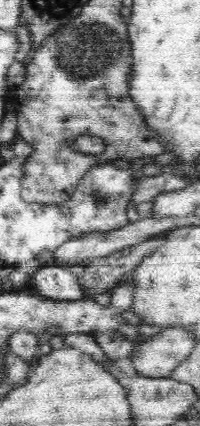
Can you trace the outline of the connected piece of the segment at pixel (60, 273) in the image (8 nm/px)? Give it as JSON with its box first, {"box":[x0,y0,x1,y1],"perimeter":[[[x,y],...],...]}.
{"box":[35,263,85,300],"perimeter":[[[55,263],[35,272],[35,294],[51,300],[81,300],[85,297],[79,278],[68,271],[68,266]]]}

